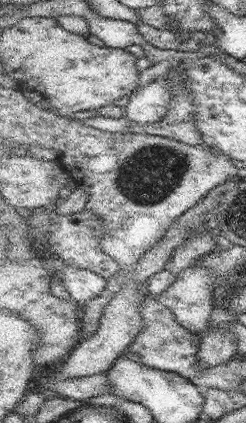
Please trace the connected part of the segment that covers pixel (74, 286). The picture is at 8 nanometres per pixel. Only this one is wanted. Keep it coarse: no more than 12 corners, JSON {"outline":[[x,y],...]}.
{"outline":[[44,257],[73,299],[91,302],[109,279],[93,270]]}

